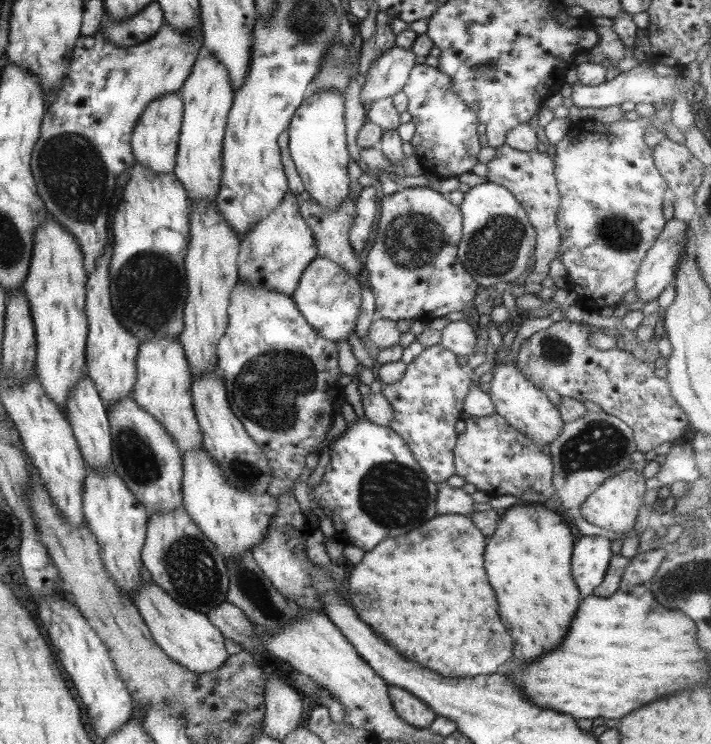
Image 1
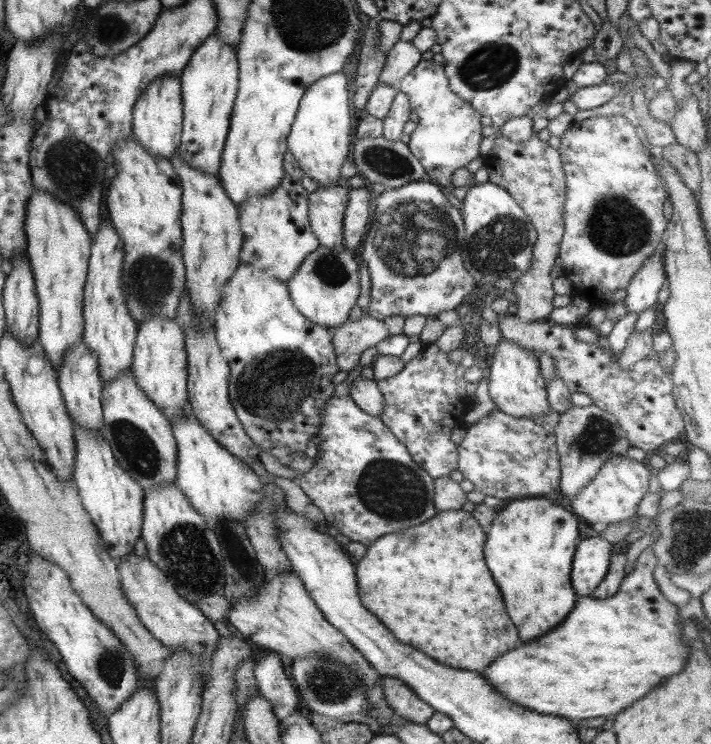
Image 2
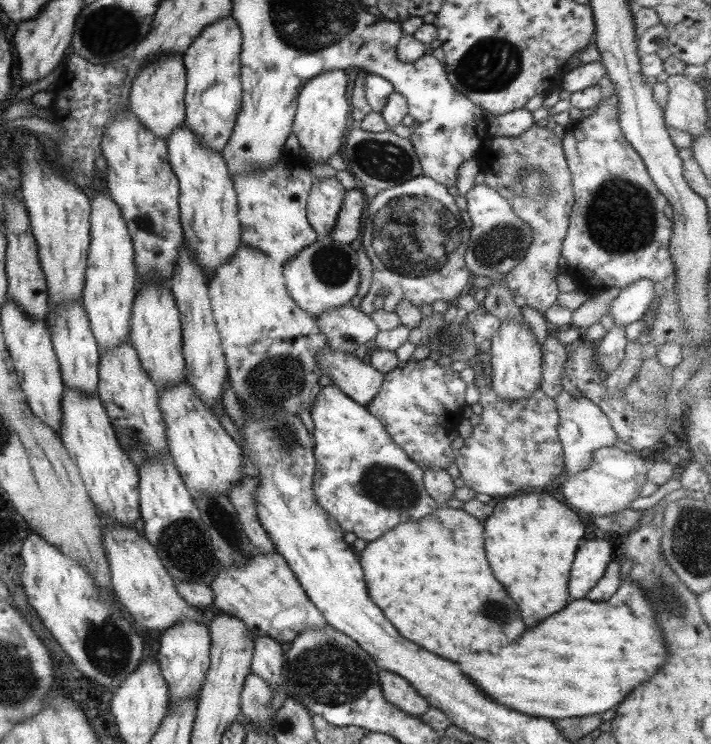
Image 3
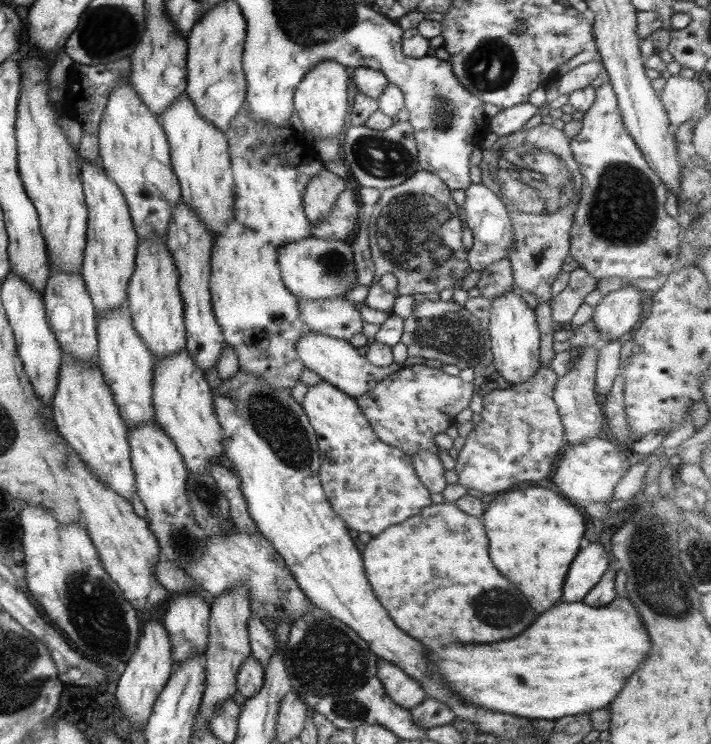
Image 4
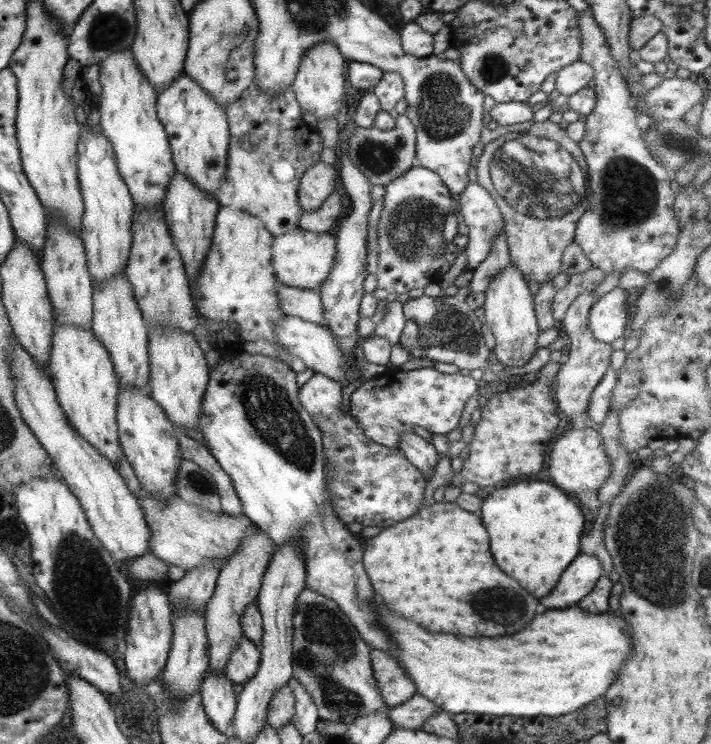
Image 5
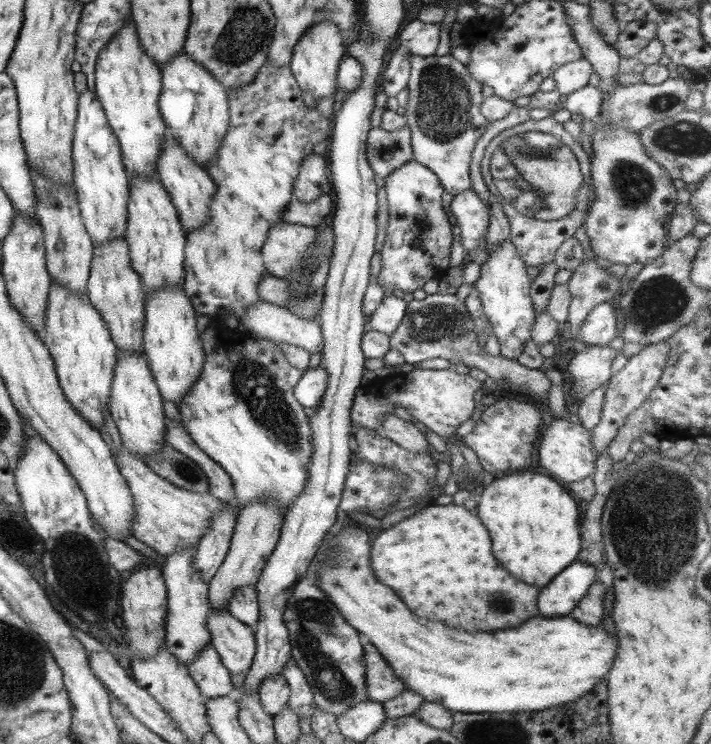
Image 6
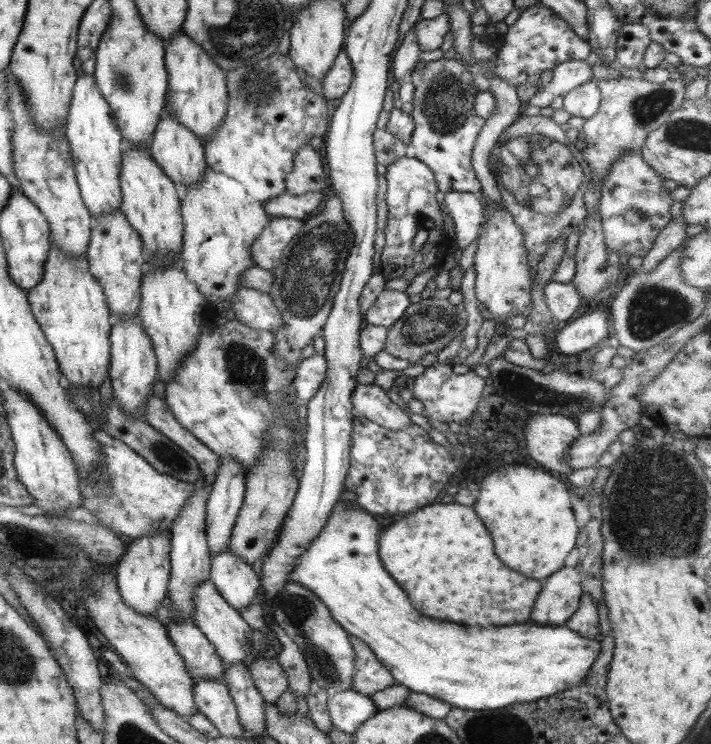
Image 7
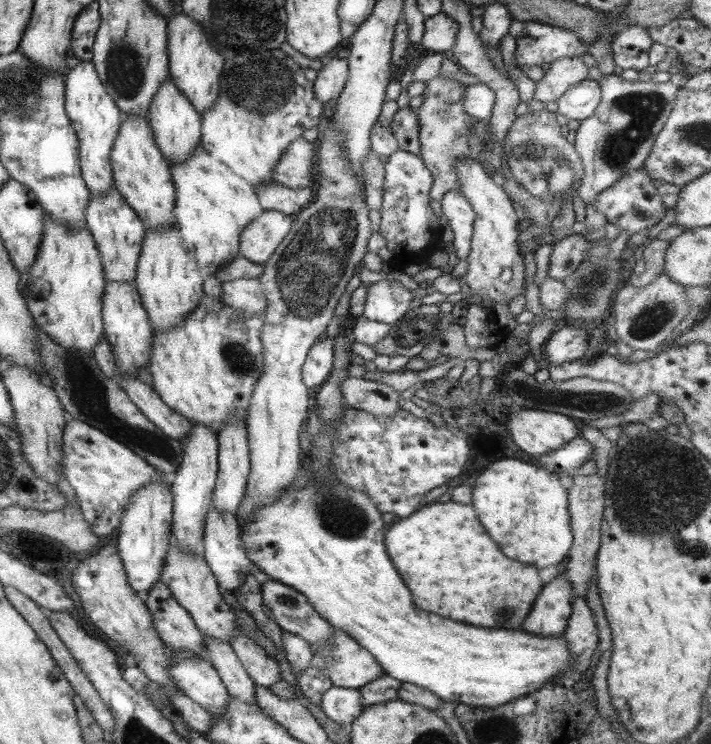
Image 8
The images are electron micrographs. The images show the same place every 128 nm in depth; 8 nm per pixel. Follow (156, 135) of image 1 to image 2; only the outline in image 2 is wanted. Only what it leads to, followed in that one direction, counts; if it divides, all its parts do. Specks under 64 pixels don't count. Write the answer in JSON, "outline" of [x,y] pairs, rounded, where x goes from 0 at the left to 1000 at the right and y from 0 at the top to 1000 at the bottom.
{"outline":[[[229,101],[215,106],[204,122],[193,130],[187,141],[186,183],[207,206],[224,208],[235,216],[246,206],[253,192],[256,175],[256,134],[252,116],[252,103]]]}

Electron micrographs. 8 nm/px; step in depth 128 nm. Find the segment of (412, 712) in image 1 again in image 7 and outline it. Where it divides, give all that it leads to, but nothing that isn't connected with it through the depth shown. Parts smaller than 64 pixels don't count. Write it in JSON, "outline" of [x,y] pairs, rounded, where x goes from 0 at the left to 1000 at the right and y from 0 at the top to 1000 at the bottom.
{"outline":[[[491,853],[491,866],[496,871],[496,887],[499,887],[498,906],[494,911],[496,929],[520,938],[522,933],[556,919],[547,903],[530,890],[525,876],[512,863]]]}

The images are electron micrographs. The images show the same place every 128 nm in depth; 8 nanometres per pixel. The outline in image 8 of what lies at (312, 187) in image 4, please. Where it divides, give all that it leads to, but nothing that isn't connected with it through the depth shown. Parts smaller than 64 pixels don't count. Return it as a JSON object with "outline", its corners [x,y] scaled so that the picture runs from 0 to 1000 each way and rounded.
{"outline":[[[418,184],[401,198],[398,208],[387,219],[381,237],[384,246],[406,251],[411,255],[423,251],[437,251],[442,247],[439,223],[443,223],[444,196],[426,184]]]}

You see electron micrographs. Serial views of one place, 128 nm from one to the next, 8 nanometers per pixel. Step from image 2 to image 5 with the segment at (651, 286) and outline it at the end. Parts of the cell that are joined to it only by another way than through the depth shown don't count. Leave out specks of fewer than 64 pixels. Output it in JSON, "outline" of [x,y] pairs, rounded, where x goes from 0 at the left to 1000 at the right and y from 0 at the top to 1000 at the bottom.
{"outline":[[[864,386],[845,397],[827,417],[827,441],[837,457],[848,462],[861,461],[873,453],[880,433],[882,392]]]}

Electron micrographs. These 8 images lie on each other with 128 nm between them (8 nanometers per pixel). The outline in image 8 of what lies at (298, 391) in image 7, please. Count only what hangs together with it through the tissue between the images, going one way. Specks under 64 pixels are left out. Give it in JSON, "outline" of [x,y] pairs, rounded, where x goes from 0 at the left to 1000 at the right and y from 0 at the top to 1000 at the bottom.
{"outline":[[[459,454],[435,466],[423,495],[423,511],[432,524],[442,526],[457,513],[468,492],[470,454]]]}

